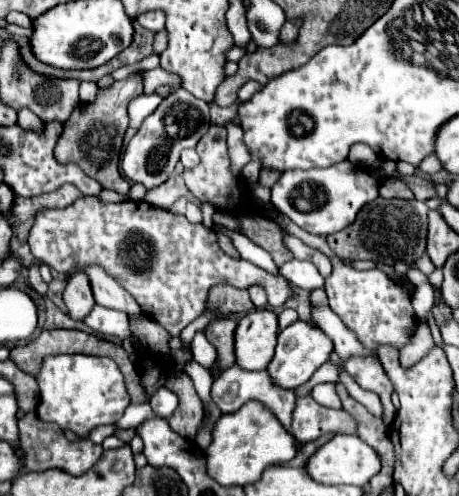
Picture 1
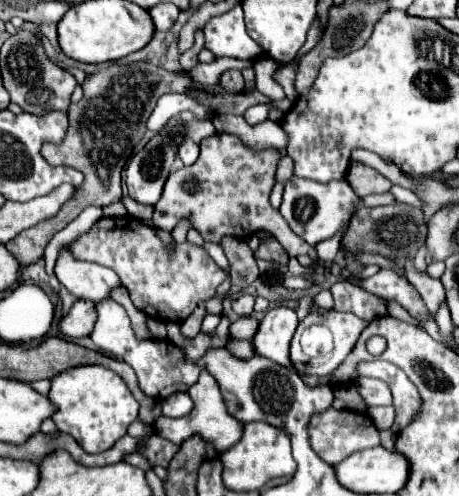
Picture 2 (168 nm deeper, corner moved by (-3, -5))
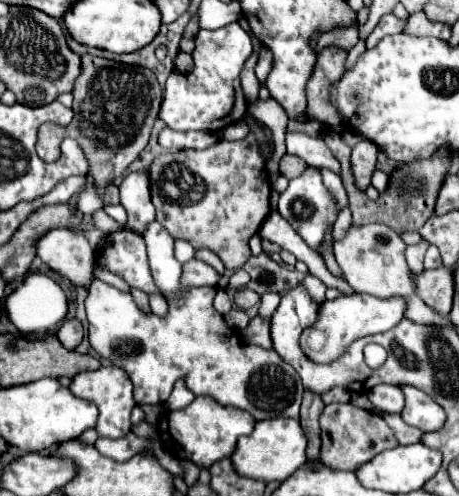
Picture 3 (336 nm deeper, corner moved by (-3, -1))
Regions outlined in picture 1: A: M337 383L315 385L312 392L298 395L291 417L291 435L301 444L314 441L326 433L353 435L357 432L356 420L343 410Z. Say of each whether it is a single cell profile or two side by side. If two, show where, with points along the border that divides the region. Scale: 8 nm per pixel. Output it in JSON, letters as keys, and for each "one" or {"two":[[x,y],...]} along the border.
{"A":{"two":[[308,394],[320,404],[342,410]]}}

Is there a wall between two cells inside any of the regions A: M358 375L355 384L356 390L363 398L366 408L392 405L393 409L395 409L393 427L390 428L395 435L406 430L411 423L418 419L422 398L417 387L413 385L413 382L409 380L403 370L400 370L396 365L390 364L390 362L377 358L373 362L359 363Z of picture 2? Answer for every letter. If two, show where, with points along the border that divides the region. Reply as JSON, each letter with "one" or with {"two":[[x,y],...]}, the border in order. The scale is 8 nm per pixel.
{"A":{"two":[[359,376],[371,376],[381,379],[390,390],[392,404]]}}

